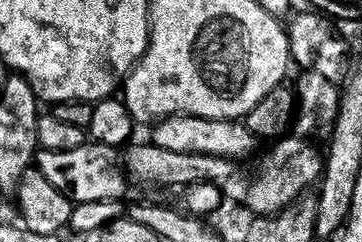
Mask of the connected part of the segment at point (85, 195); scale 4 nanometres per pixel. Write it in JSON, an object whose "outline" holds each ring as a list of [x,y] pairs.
{"outline":[[[85,142],[82,146],[74,146],[74,150],[40,148],[34,157],[34,167],[46,174],[46,179],[53,186],[58,186],[58,190],[62,190],[69,200],[78,204],[99,200],[119,201],[123,192],[130,187],[117,149],[105,144]]]}

